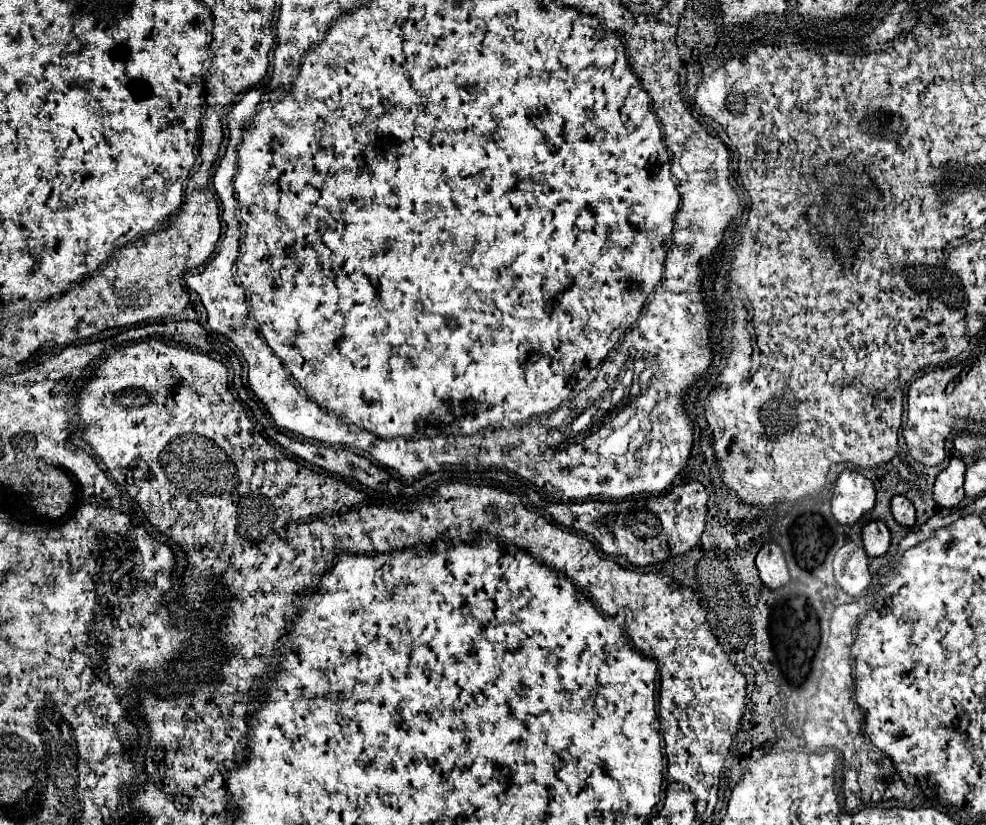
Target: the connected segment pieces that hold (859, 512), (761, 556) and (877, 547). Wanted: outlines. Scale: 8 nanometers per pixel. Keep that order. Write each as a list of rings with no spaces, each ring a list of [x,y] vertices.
[[[844,471],[832,495],[832,515],[838,523],[850,527],[854,525],[864,513],[872,511],[876,505],[876,491],[870,479],[860,473]]]
[[[766,543],[756,555],[756,567],[760,571],[760,579],[772,591],[786,587],[790,583],[788,567],[782,555],[782,549],[776,543]]]
[[[870,521],[862,529],[862,539],[868,557],[880,557],[890,549],[890,531],[882,521]]]

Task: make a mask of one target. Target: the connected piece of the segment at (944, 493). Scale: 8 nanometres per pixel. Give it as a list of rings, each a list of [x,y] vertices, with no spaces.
[[[954,457],[950,465],[936,477],[934,501],[940,507],[950,509],[964,499],[964,471],[966,471],[964,461]]]

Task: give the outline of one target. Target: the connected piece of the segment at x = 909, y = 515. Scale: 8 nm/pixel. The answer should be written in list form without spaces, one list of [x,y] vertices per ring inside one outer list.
[[[898,495],[892,499],[892,515],[894,515],[896,523],[900,523],[904,527],[914,527],[914,523],[916,523],[914,505],[904,495]]]

